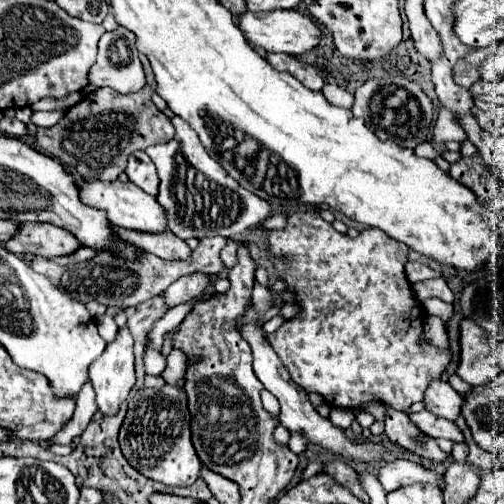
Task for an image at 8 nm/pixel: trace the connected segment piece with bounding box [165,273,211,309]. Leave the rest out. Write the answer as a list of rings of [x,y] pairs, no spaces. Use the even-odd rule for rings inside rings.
[[[195,273],[195,275],[185,275],[181,279],[177,279],[167,291],[165,291],[165,305],[171,309],[175,305],[181,305],[181,303],[187,303],[187,301],[193,301],[193,299],[199,299],[205,291],[205,287],[209,285],[209,275],[201,275],[201,273]]]

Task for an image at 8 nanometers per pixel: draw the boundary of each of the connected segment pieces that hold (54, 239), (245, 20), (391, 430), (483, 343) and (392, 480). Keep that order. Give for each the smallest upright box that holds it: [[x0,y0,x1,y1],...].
[[5,223,79,259],[239,9,321,55],[385,405,447,465],[457,319,501,387],[377,459,443,493]]

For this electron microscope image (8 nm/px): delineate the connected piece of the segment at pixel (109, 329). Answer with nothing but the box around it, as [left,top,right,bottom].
[96,315,117,341]

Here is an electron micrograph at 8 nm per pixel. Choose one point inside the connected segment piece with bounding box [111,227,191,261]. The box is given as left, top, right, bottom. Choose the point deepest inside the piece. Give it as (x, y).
(166, 245)

